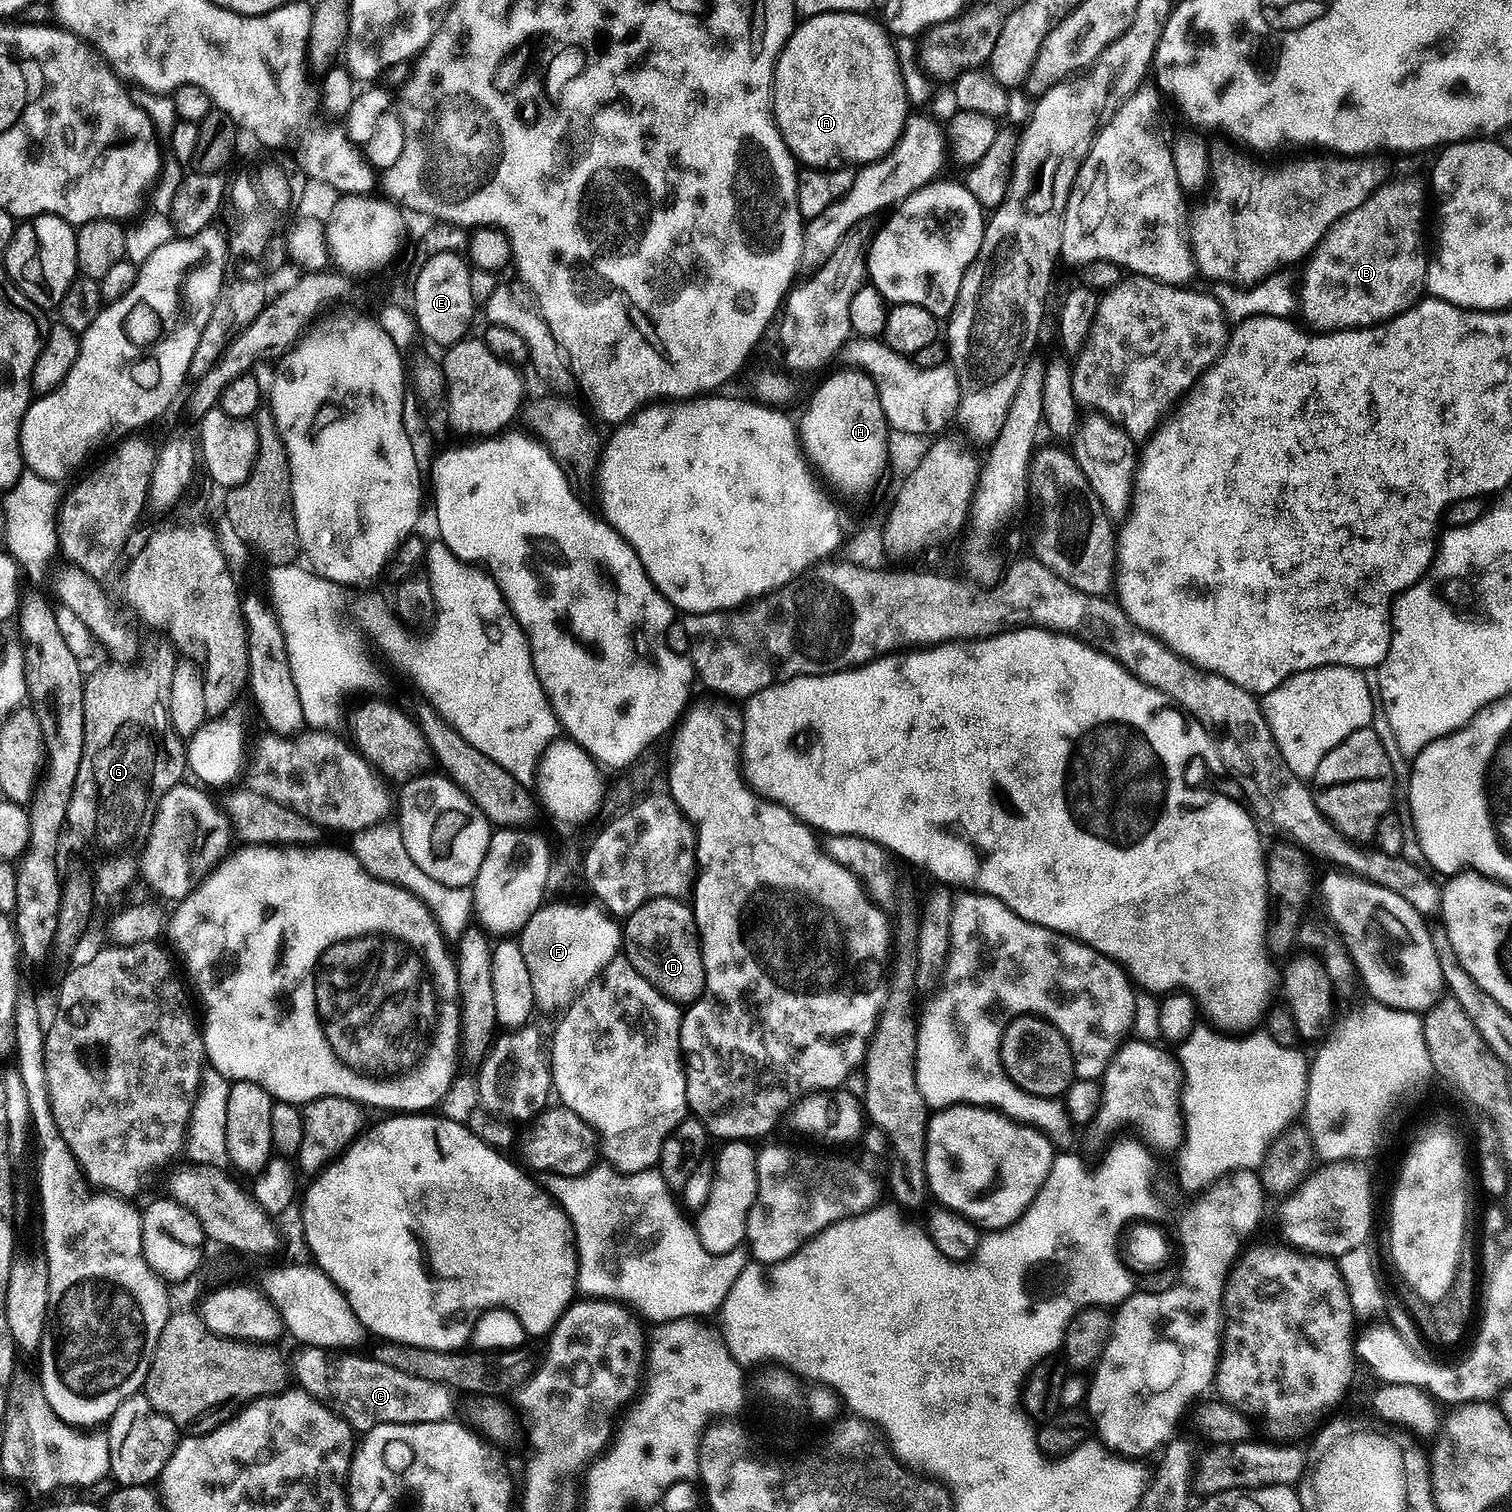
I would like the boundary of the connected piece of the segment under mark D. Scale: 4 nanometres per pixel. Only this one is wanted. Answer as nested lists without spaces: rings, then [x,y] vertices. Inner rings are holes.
[[[663,896],[647,900],[623,921],[622,933],[623,955],[632,963],[634,970],[641,972],[667,1000],[687,1006],[693,1004],[704,993],[704,967],[702,966],[700,939],[696,936],[696,923],[692,917],[692,909],[683,899]]]

